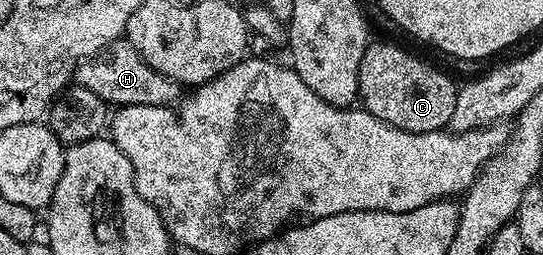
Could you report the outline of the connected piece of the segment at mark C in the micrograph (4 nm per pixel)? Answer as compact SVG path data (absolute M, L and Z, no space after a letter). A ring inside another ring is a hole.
M394 44L366 45L358 67L358 94L365 111L405 132L440 132L456 110L458 88L438 68Z

